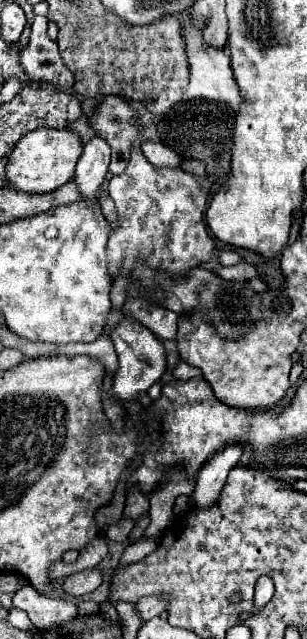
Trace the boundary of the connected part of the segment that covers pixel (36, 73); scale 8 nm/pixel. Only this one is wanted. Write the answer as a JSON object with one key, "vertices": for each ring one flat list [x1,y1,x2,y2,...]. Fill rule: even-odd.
{"vertices":[[36,16,32,22,32,34,28,48,22,50,22,68,30,76,32,82,52,82,60,86,72,86,74,74,62,64,58,46,46,34,48,18]]}

